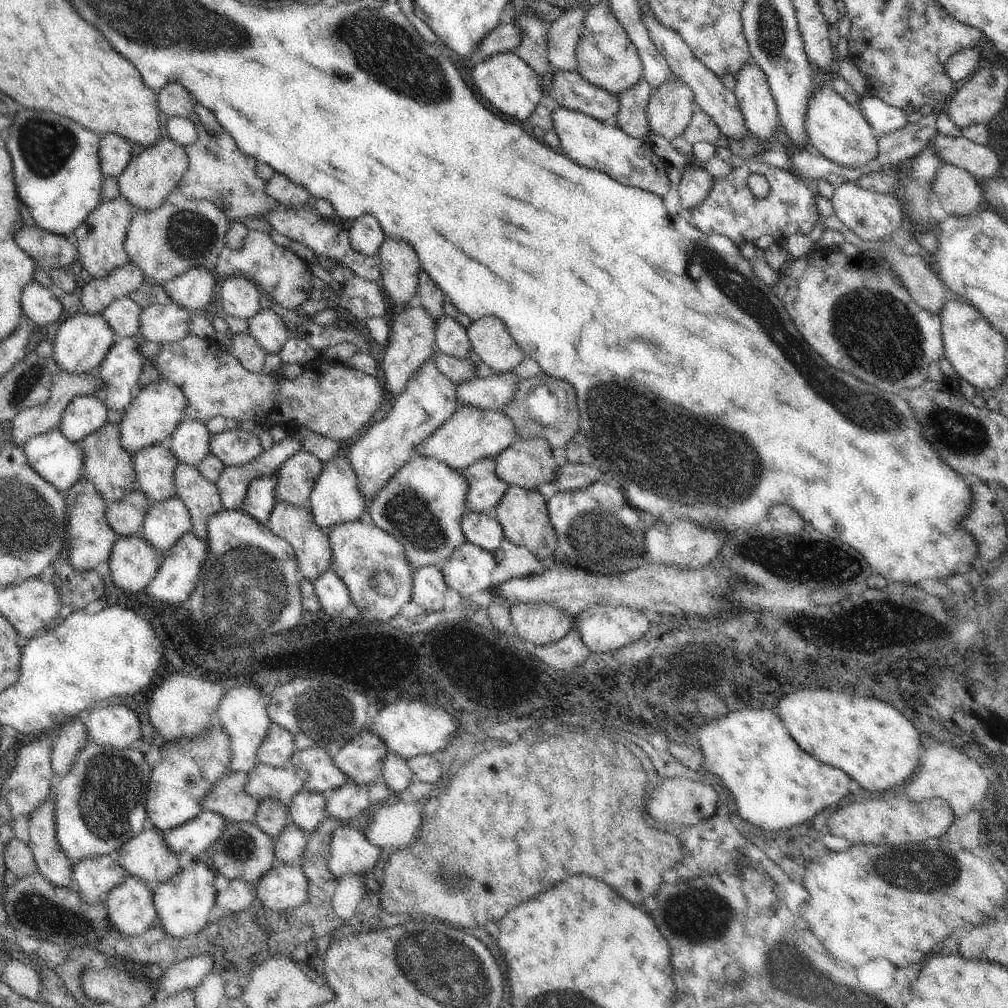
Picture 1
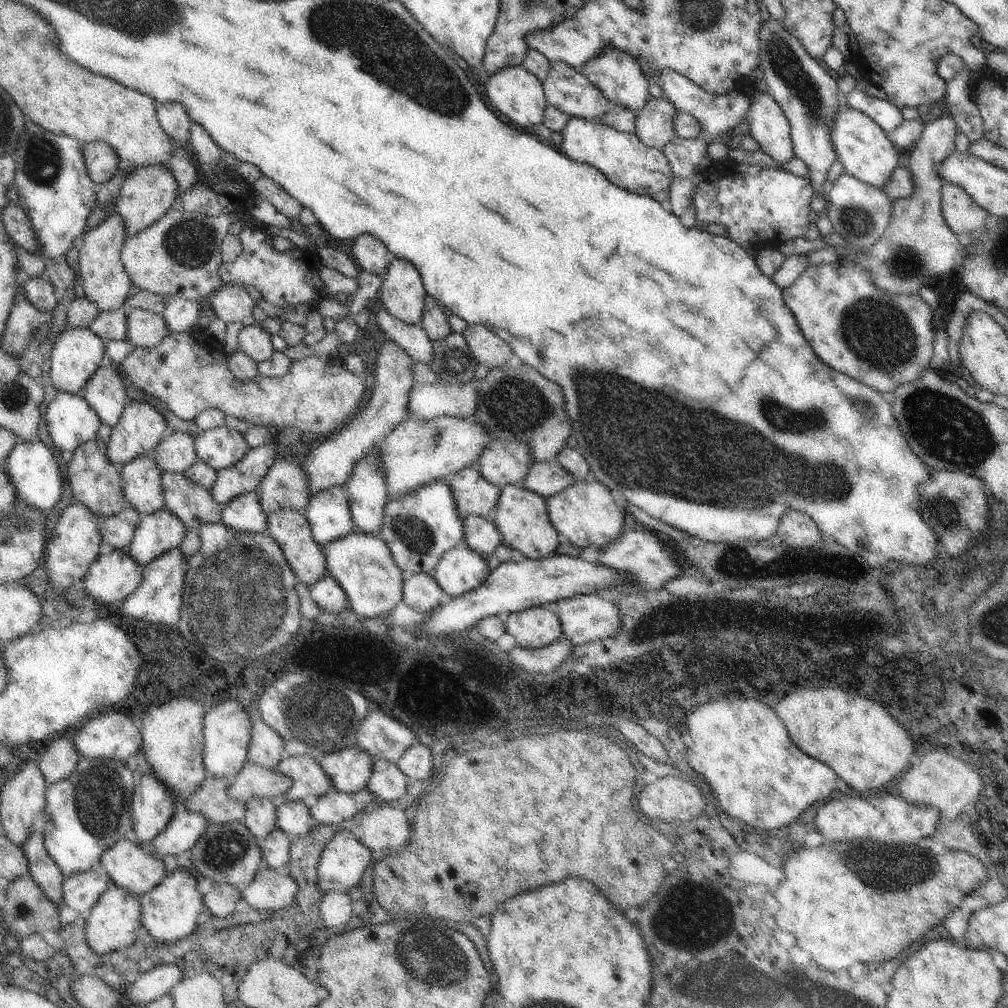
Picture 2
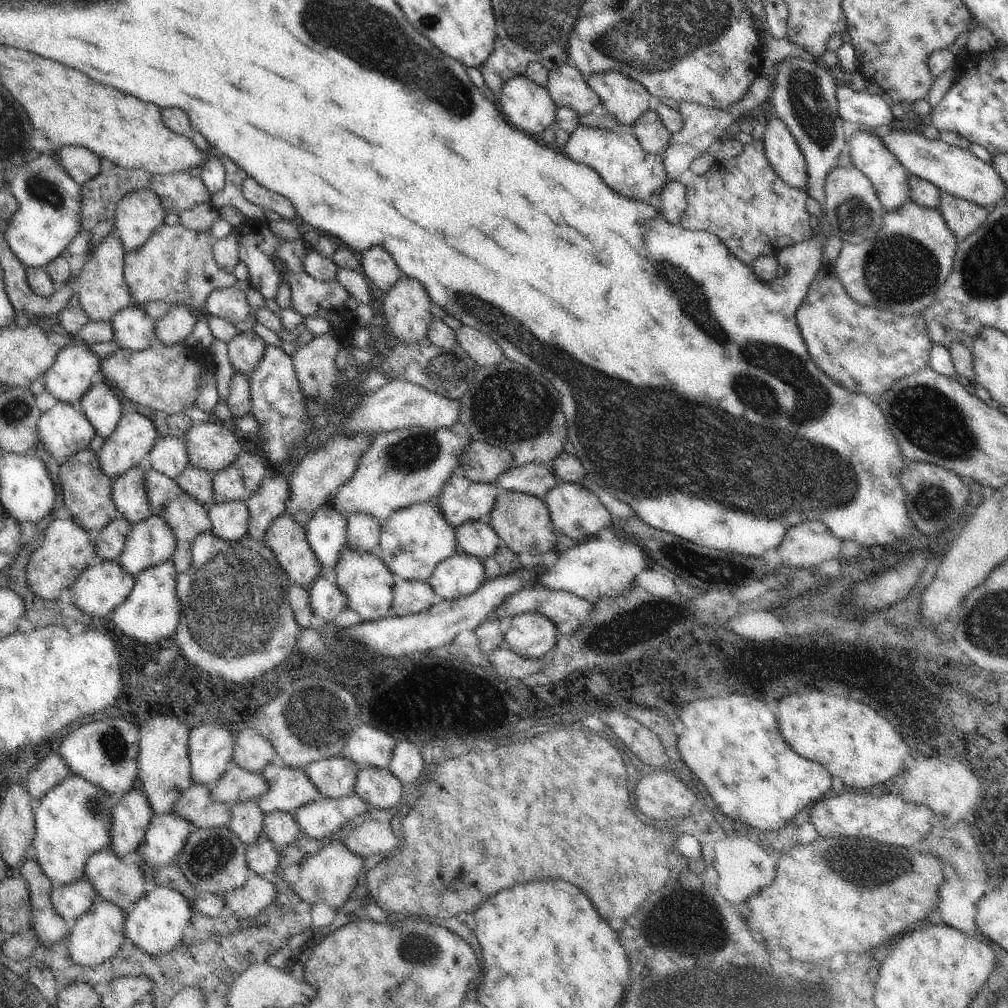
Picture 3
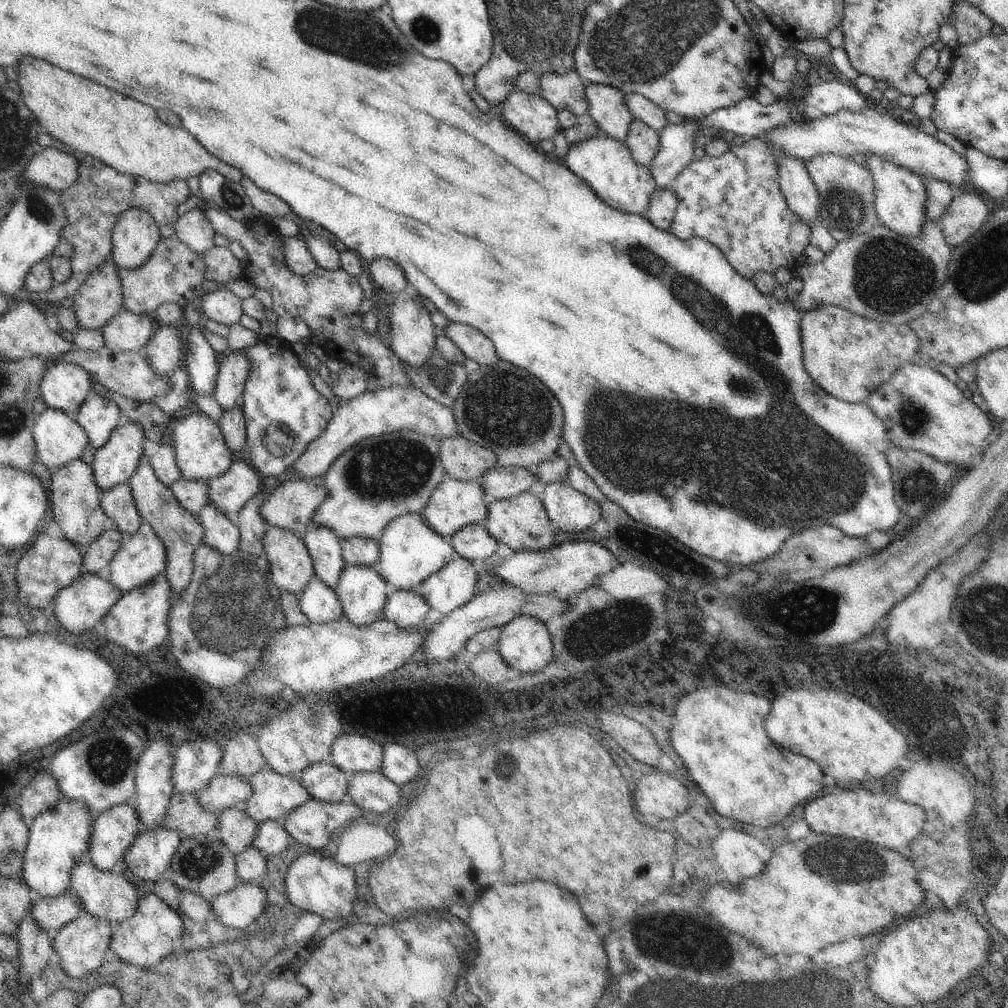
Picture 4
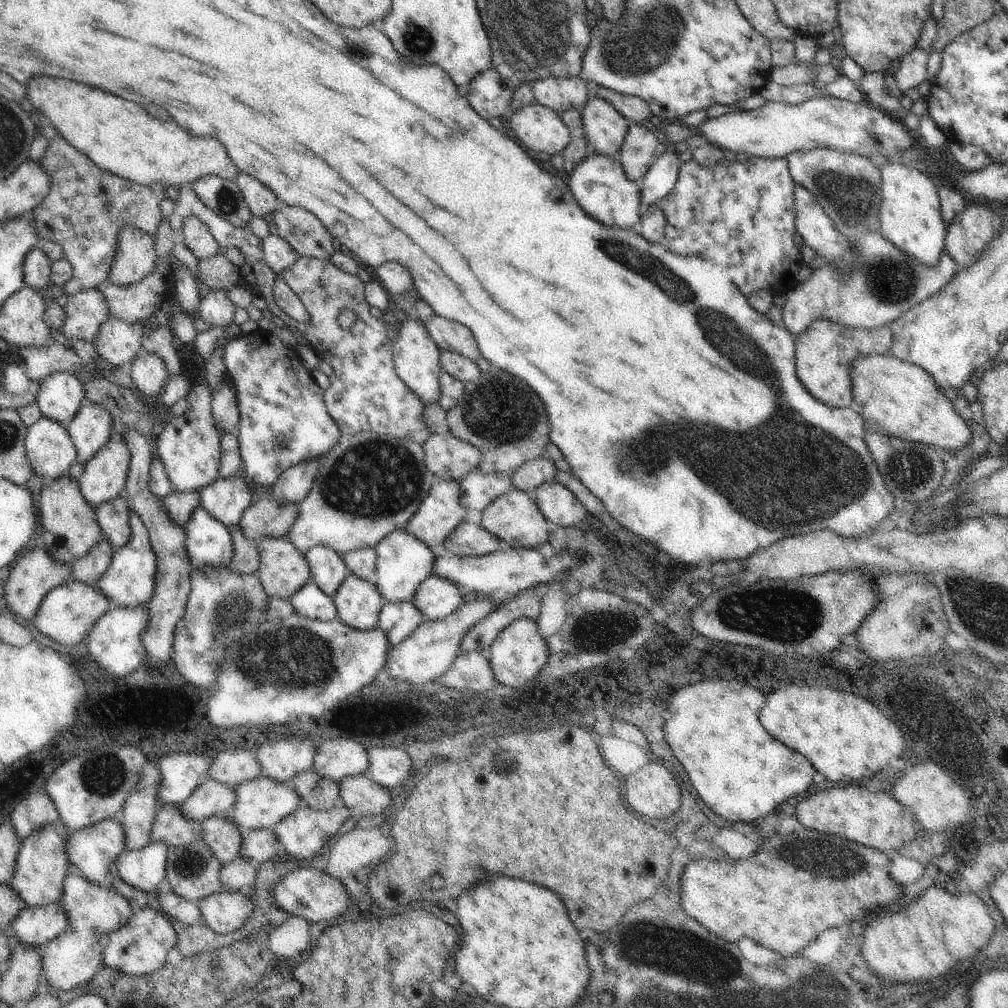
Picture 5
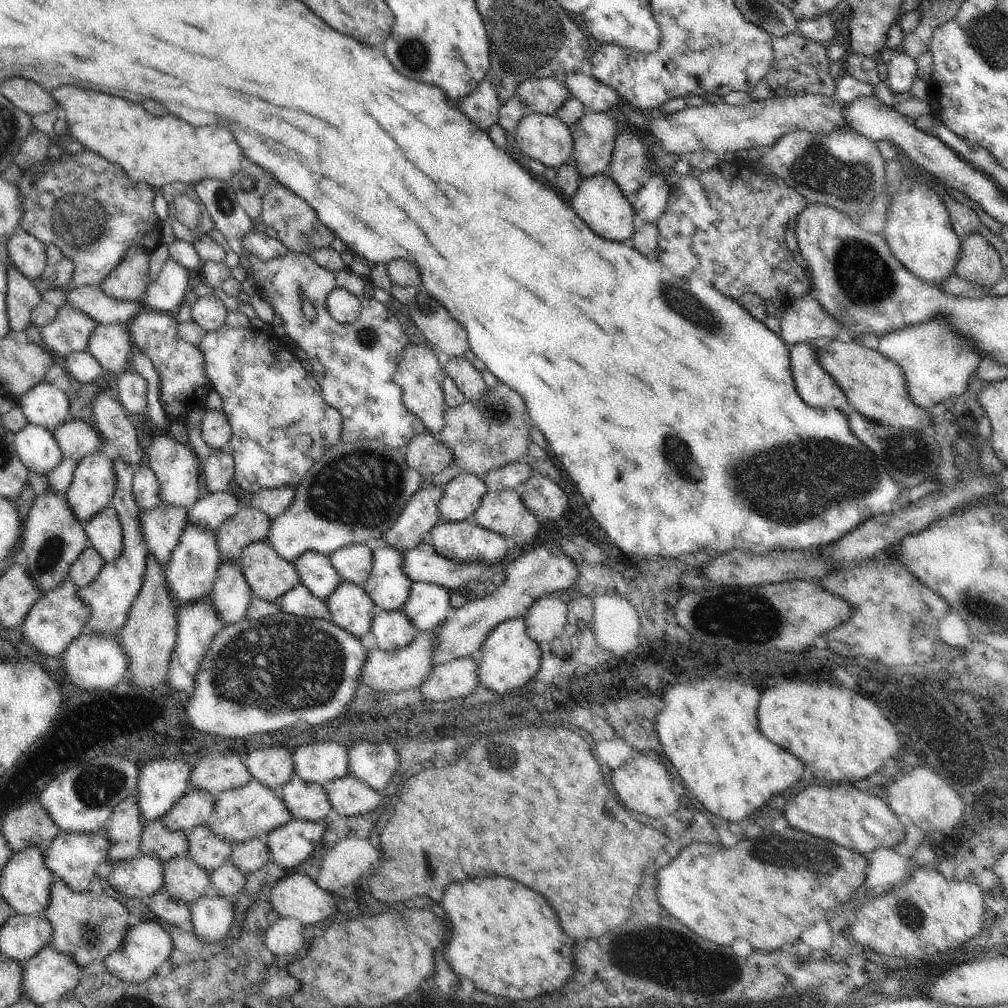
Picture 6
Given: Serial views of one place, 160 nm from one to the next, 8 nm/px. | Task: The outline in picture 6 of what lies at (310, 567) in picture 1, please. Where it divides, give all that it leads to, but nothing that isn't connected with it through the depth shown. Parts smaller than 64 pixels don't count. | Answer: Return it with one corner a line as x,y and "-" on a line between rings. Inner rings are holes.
256,541
240,555
239,562
254,596
274,603
301,583
295,562
286,560
272,543

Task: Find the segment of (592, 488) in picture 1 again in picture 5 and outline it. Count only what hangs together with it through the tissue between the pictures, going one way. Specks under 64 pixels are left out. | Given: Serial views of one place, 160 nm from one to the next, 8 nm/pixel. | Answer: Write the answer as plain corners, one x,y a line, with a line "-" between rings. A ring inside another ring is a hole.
544,482
535,489
533,497
545,518
559,526
574,526
585,520
587,508
562,484

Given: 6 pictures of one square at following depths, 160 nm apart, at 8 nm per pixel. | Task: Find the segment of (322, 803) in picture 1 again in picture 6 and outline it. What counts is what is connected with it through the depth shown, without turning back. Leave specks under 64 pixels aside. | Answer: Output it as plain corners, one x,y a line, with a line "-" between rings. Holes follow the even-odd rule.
264,836
241,842
234,846
230,860
247,877
270,862
271,852

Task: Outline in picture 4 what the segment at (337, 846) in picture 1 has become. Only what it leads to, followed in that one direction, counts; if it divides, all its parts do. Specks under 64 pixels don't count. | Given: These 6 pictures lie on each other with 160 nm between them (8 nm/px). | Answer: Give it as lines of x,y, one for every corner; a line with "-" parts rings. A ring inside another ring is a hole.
308,852
294,860
285,877
285,893
289,902
305,913
318,914
324,920
336,920
350,916
356,900
356,874
353,868
338,864
334,857
324,856
321,852

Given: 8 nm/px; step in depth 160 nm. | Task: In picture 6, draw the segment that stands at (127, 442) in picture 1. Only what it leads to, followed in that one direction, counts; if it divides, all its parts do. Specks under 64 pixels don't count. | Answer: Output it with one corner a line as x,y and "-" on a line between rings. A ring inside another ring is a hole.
102,448
94,454
83,458
74,471
72,482
67,488
66,496
76,518
87,523
97,512
111,504
117,483
115,460
109,458

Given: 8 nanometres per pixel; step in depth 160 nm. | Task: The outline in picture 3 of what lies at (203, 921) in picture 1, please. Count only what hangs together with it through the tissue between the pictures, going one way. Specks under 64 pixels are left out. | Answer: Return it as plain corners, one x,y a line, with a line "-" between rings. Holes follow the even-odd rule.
156,884
154,890
146,893
127,914
125,938
129,944
134,944
148,955
169,953
184,942
182,930
191,923
195,912
192,903
178,889

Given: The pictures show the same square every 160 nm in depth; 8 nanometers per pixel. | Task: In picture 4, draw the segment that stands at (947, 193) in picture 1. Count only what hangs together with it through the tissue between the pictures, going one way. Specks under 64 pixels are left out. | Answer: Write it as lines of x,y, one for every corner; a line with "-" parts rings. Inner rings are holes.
958,191
939,220
950,248
960,246
978,232
991,213
987,198

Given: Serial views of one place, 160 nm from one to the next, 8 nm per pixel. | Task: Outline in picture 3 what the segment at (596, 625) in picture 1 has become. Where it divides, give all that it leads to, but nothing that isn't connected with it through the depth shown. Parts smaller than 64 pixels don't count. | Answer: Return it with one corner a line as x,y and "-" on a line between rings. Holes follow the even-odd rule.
534,585
534,586
528,586
528,587
525,587
524,589
522,589
522,590
519,590
515,595
512,595
510,598
507,598
506,600
505,600
505,602
491,615
491,618
498,618
498,619
503,619
502,617
498,617
497,616
497,614
496,614
496,612
499,610
499,609
503,609
505,606
507,606
507,610
506,610
506,614
504,615
504,616
506,616
506,617
513,617
514,615
517,615
517,614
520,614
520,613
523,613
523,612
537,612
538,614
541,614
542,616
547,616
550,620
552,620
552,622
554,622
554,625
556,626
556,628
557,628
557,631
559,632
559,636
572,636
572,634
574,634
574,632
576,632
576,630
578,630
578,626
582,626
582,620
586,620
586,618
588,618
588,616
590,616
590,614
592,614
592,608
594,608
594,605
593,604
590,604
590,602
587,602
586,600
584,600
584,599
582,599
582,598
580,598
580,597
578,597
578,596
574,596
574,594
572,594
572,592
566,592
566,590
556,590
556,591
554,591
554,590
550,590
549,588
546,588
546,587
543,587
542,585

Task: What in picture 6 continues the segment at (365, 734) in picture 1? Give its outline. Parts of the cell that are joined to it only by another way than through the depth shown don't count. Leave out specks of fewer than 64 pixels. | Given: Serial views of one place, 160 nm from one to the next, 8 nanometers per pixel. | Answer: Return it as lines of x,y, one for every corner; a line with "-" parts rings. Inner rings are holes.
298,775
279,790
290,814
305,821
324,821
334,816
333,806
326,790
326,784
308,783

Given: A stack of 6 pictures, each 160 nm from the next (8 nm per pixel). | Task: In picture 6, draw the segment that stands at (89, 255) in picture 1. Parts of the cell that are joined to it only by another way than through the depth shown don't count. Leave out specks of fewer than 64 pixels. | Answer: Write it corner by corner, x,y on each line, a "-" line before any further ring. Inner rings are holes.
66,303
57,310
56,318
46,326
40,328
43,346
50,349
54,356
67,357
70,353
86,351
91,334
98,326
97,322
80,309
75,309

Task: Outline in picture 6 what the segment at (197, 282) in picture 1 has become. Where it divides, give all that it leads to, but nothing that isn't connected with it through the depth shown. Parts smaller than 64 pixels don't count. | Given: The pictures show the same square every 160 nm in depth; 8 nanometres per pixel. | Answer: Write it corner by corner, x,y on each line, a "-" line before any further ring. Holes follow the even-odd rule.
126,370
118,376
118,402
127,410
128,414
145,412
146,386
148,382
136,371

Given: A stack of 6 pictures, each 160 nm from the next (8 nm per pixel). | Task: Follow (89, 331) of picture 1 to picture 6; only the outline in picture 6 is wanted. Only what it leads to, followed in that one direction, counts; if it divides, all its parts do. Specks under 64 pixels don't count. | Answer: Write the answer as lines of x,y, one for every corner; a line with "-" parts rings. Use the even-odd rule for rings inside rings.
42,381
33,386
18,404
29,424
45,426
54,432
66,422
70,398
63,389

